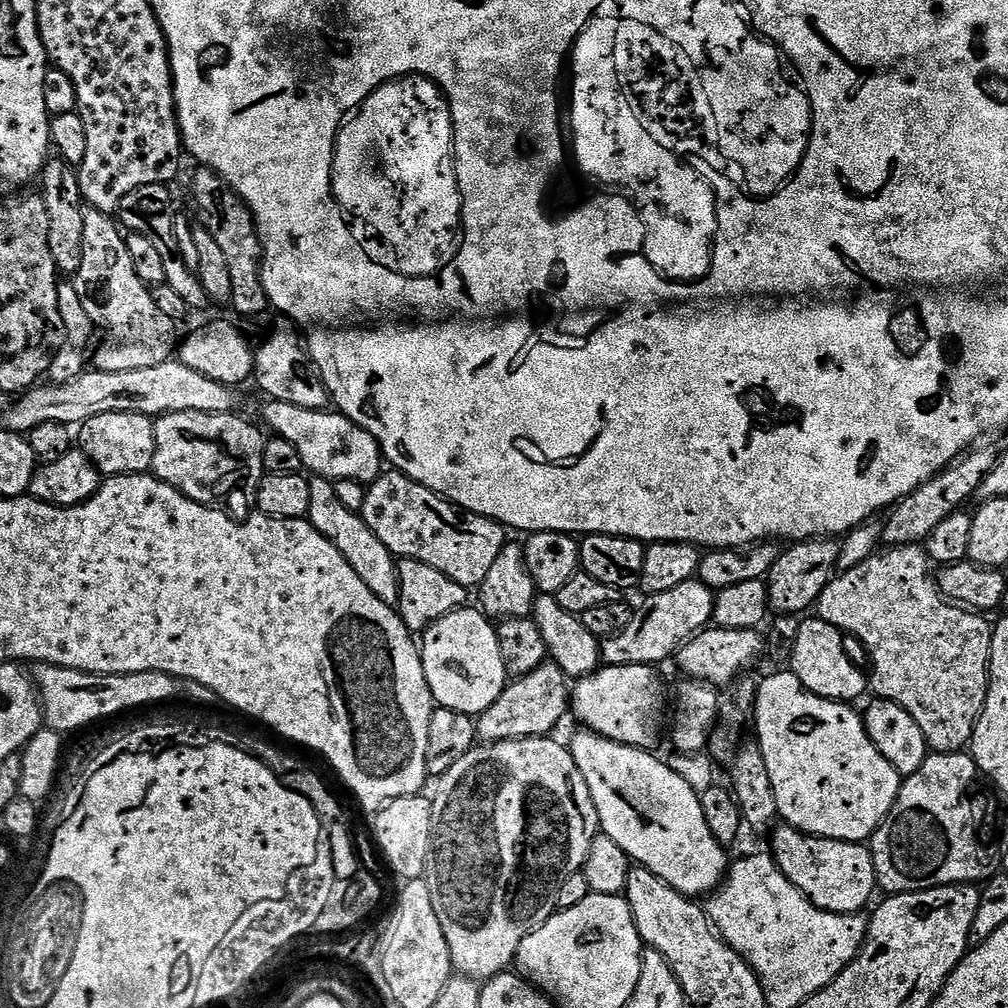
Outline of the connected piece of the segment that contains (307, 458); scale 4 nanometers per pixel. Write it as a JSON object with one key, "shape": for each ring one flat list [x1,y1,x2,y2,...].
{"shape":[[268,400,265,403,264,420,277,436,286,438,302,454,302,462,309,473,325,476,327,480,357,480,365,486,377,480,386,461,380,451,380,443,369,432,362,430,350,418,336,410,315,412,290,402]]}

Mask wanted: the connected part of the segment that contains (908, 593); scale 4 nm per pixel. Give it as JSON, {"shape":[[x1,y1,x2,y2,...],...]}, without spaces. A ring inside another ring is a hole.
{"shape":[[907,544,906,546,885,547,883,550,877,551,876,555,866,562,854,566,854,570,846,570,833,576,820,595,818,616,819,619,830,622,835,628,839,628,841,632,849,637,857,636,868,647,868,652,872,655,872,672,870,668,871,691,873,693,876,691,875,695,879,699,889,700,898,706,902,706,902,710,906,710,906,714,910,714,910,718,914,718,914,722,918,722,922,734,926,734,926,742,932,752,959,752,971,745,976,723,982,714,984,703,988,697,988,671,992,661,993,625,990,623,987,615,973,612,959,604,954,604,940,593,940,587,936,584,933,565,930,563,928,555,924,552,921,545]]}

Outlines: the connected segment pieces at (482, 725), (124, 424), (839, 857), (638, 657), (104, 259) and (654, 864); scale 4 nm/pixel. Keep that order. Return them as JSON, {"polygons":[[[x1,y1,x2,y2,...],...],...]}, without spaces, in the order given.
{"polygons":[[[545,662,525,676,515,677,512,685,501,691,498,702,476,720,476,734,481,741,517,740,527,736,548,736,560,724,570,708,570,680,554,662]],[[98,414,98,418,79,425,78,448,90,458,101,477,139,476,152,472,155,433,153,417,146,414]],[[785,823,772,829,771,840,770,855,775,858,782,874,786,874,790,883,798,886,814,906,838,914,860,914,868,903,873,903,872,895,878,892,878,885,872,850,867,843,811,836]],[[693,578,666,590,666,594,644,596,641,608,637,607,630,618,630,626,616,636,609,636,601,643,600,654,605,665,630,666,651,664,660,666,663,660,671,661,680,647,697,632,703,632,713,623,712,611,716,592,699,579]],[[88,208,82,218,82,238,84,239,82,262,78,266,78,270,74,273,74,283,78,290,78,298,82,298,82,307,85,308,86,314,90,316,90,322,99,331,100,328,104,331,104,352,108,355,107,367,111,370,130,370,131,368,145,368,146,366,162,366,162,362,173,359,174,353,178,348,178,336,176,340,177,325,166,314,162,314,162,310,158,310,158,306,154,306,154,298,152,297,149,285,144,284,142,278,138,278,138,274,134,274,134,266,130,263,128,242,121,225,109,213]],[[580,730,570,743,570,751,578,770,582,770,582,778,586,778,586,786,590,786,603,835,614,838,629,860,649,868,658,874,658,878,689,898,707,897,723,885,730,867,730,856,724,853,727,852,725,845,719,844,714,834,710,834,706,814,702,814,700,793,692,789,690,782,678,778,667,762,652,756,656,754,651,751,607,740,596,732]]]}

